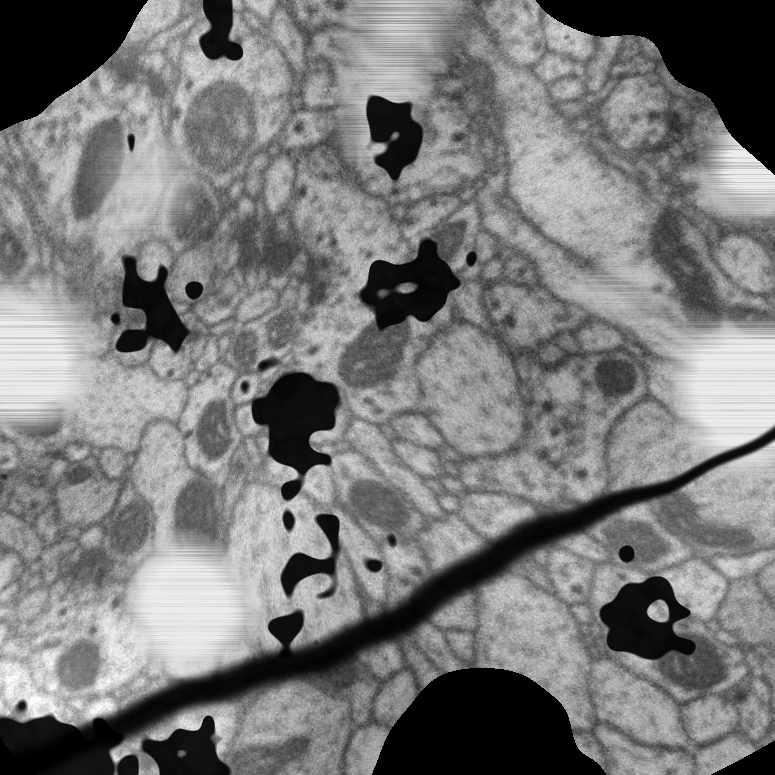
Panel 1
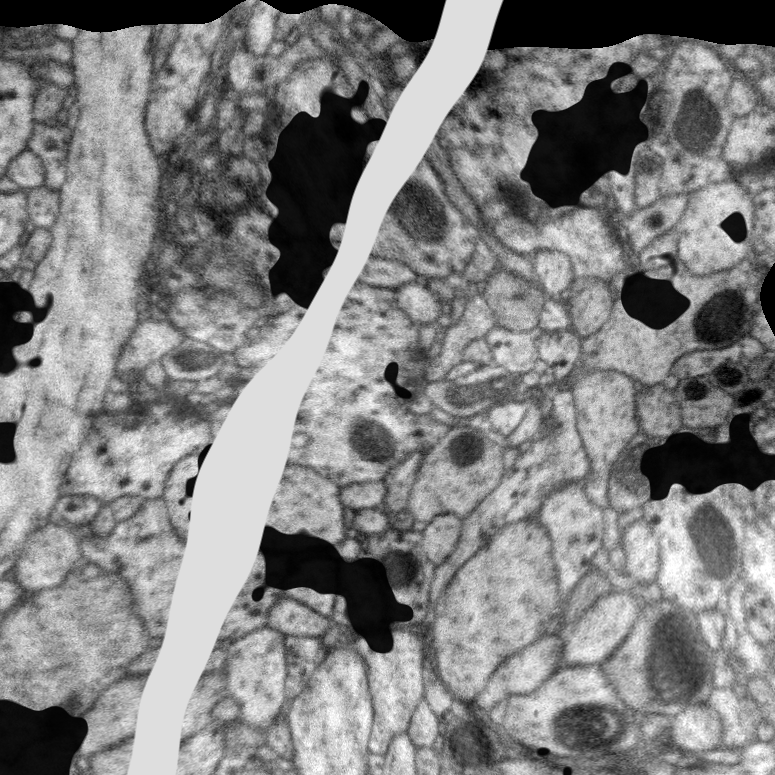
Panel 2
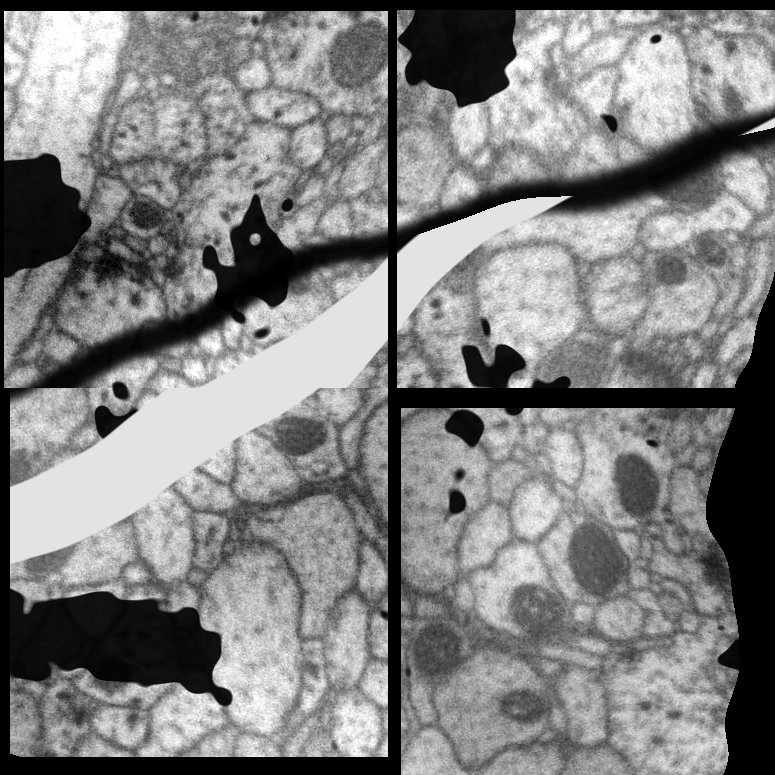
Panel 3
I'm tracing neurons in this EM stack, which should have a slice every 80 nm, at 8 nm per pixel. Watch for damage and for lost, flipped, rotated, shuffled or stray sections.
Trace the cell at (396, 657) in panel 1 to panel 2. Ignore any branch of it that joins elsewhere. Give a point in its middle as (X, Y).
(427, 766)

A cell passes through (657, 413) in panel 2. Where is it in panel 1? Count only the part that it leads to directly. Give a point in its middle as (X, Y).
(113, 462)

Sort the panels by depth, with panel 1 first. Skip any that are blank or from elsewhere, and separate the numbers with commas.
1, 3, 2

